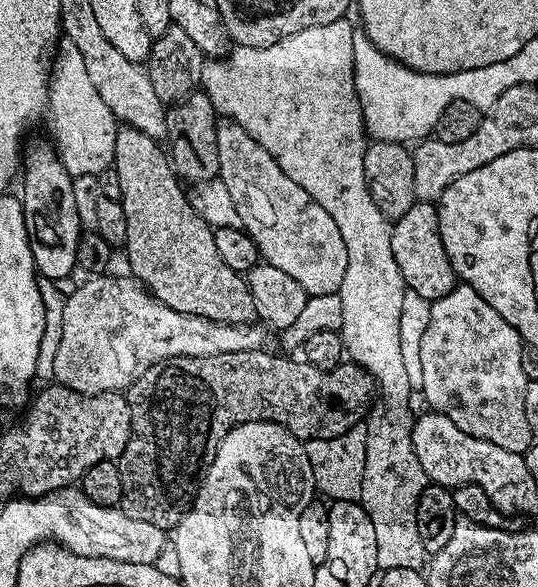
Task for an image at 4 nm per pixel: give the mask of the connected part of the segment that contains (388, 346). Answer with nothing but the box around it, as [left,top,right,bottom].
[200,17,427,571]

